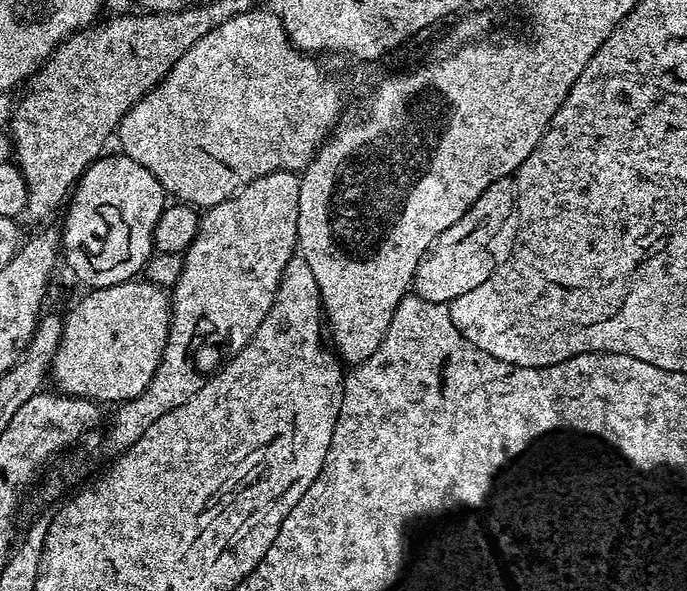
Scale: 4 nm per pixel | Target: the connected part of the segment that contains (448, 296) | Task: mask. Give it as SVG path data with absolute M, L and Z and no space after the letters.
M508 178L486 186L486 190L478 194L474 206L470 206L470 210L450 226L450 230L442 230L442 234L436 236L436 241L422 254L418 270L412 276L415 295L426 302L449 305L454 298L470 294L470 290L490 278L500 263L500 257L494 252L494 236L502 235L508 218L513 219L516 214L513 188L513 181Z

